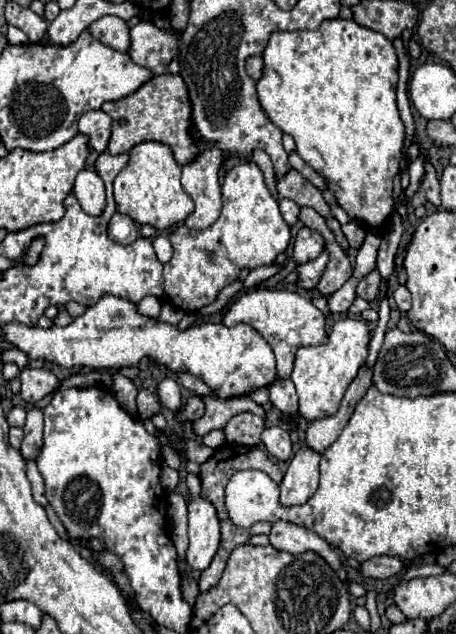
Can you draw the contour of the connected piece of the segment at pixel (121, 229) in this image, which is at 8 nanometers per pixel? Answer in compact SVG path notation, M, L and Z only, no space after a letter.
M116 213L114 219L110 219L108 233L110 233L110 239L114 239L116 243L128 245L128 243L132 243L138 237L138 227L128 215Z

